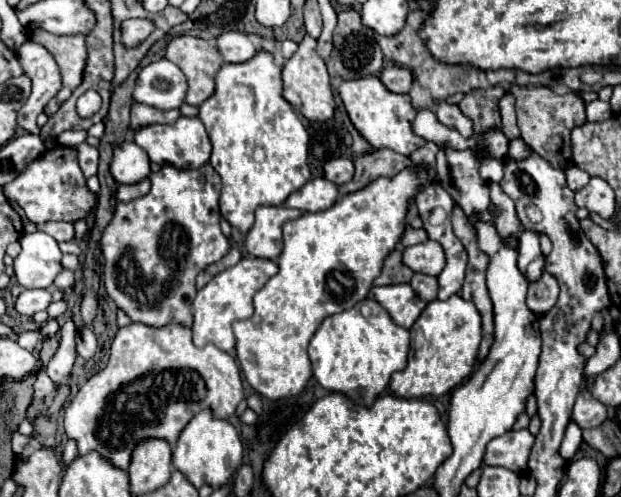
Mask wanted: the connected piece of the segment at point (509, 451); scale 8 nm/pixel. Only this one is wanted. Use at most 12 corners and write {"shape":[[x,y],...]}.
{"shape":[[509,430],[487,444],[483,464],[527,470],[535,438]]}

